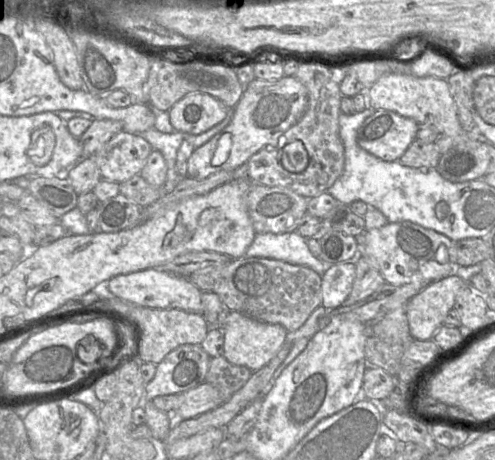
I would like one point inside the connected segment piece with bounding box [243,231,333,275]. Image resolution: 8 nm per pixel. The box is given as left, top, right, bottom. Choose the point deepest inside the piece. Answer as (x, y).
(291, 248)

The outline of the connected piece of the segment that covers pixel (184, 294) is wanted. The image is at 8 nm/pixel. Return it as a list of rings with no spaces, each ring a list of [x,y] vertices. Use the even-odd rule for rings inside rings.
[[[149,268],[112,277],[106,284],[107,291],[114,296],[135,305],[156,309],[182,309],[203,313],[202,291],[188,277],[178,273]]]

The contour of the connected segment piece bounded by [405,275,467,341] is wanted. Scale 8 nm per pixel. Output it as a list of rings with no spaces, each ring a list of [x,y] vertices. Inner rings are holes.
[[[450,275],[435,281],[424,287],[413,296],[405,305],[408,327],[414,340],[430,340],[436,331],[442,326],[443,321],[451,309],[454,309],[458,292],[467,285],[467,282],[459,276]]]

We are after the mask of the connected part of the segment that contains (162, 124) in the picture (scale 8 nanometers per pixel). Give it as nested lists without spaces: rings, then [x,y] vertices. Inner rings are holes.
[[[229,108],[223,121],[199,135],[193,135],[175,131],[170,123],[168,111],[156,111],[154,127],[139,134],[150,143],[153,150],[160,151],[165,159],[168,170],[166,181],[163,185],[164,193],[171,192],[183,179],[176,173],[175,168],[177,151],[181,144],[184,141],[188,141],[192,148],[192,155],[197,148],[209,141],[230,123],[233,113],[233,108]]]

